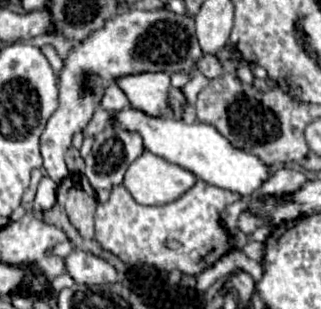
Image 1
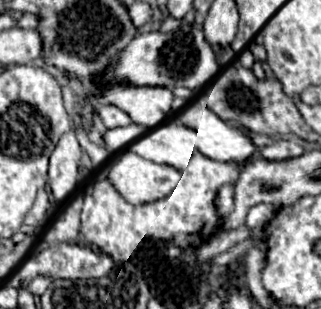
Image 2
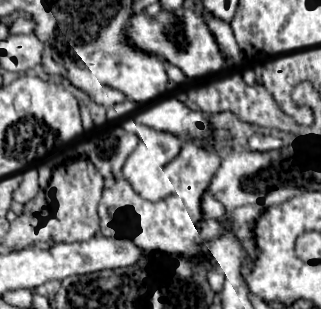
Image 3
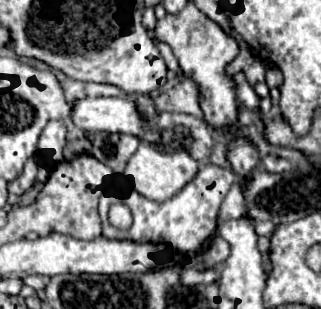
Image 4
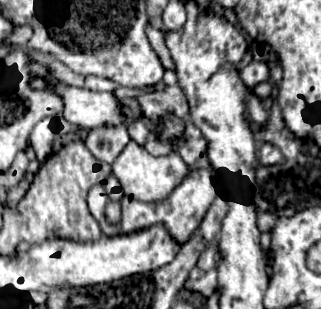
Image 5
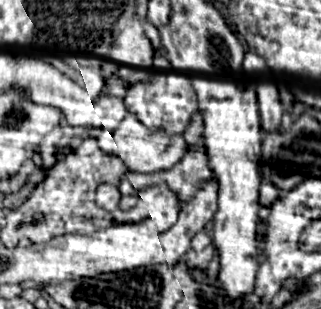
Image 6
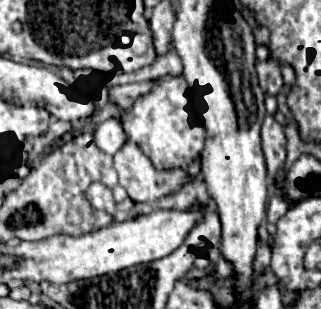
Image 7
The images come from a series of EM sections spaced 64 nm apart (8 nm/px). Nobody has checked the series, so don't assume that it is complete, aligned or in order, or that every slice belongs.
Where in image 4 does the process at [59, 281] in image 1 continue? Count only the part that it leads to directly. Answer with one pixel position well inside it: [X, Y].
[37, 282]

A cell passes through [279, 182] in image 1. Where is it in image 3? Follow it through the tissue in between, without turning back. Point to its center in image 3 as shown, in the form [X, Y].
[258, 143]

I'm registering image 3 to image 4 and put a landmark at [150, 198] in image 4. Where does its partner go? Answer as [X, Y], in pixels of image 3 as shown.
[144, 197]

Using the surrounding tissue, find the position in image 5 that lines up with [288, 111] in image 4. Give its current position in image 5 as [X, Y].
[285, 107]

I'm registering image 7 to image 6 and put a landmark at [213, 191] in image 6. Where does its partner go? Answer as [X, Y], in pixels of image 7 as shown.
[217, 217]

